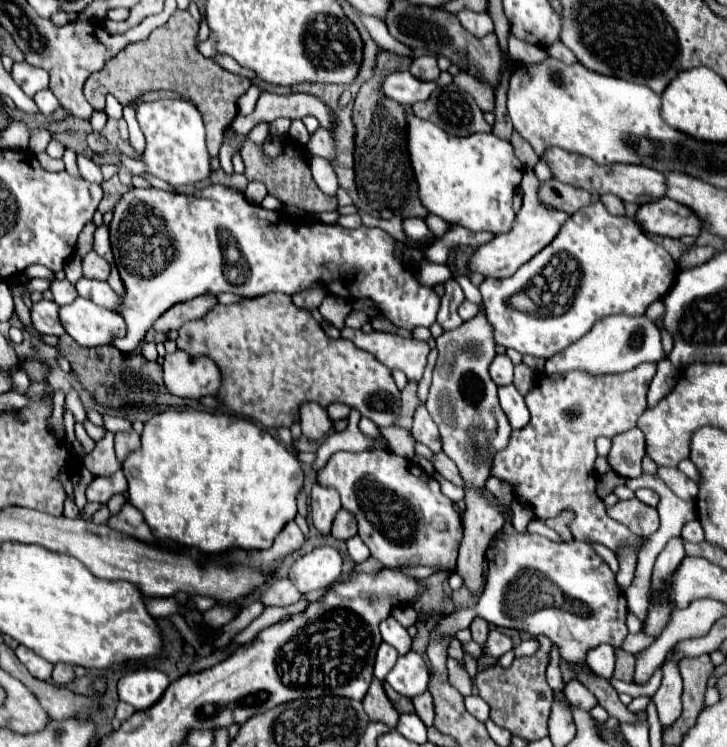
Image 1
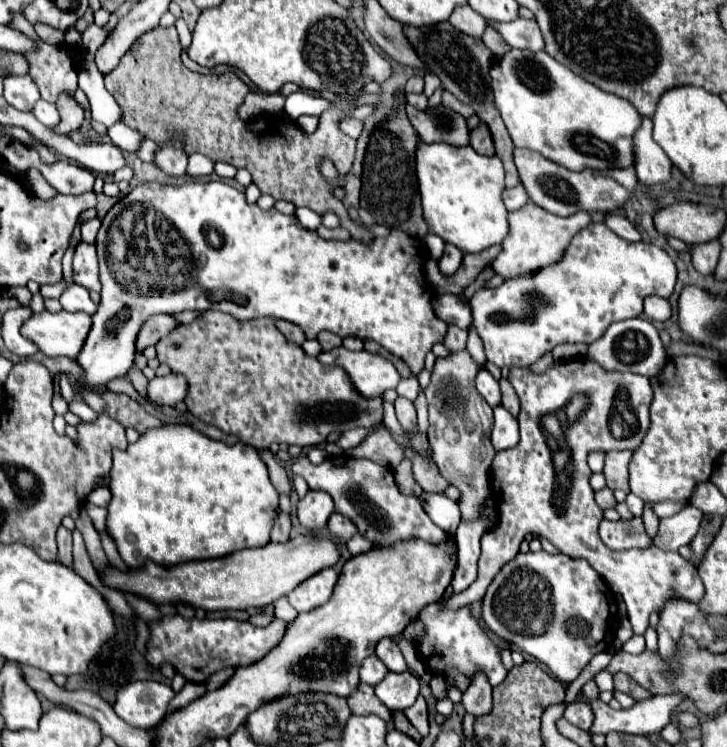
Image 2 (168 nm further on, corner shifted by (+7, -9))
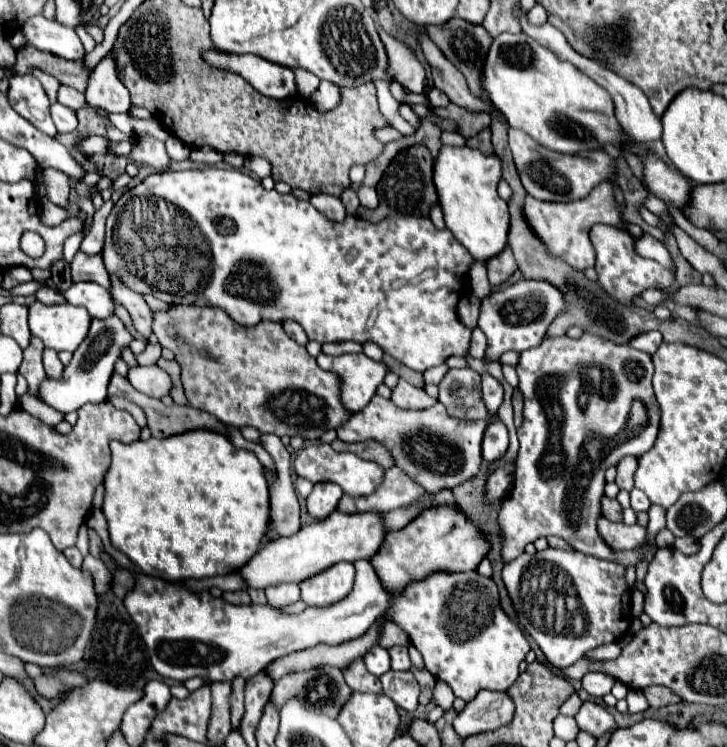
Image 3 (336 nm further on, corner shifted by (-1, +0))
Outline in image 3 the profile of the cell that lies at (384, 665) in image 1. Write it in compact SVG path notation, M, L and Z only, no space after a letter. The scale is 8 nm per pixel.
M375 646L375 648L371 648L367 654L365 654L365 666L367 666L367 670L371 672L371 674L375 674L375 676L381 676L381 674L385 674L391 666L389 666L389 654L387 654L387 650L385 648L381 648L381 646Z

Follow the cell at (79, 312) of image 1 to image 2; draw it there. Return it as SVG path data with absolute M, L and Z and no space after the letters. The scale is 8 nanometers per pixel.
M33 313L21 327L25 339L33 341L47 357L75 359L91 329L87 313Z

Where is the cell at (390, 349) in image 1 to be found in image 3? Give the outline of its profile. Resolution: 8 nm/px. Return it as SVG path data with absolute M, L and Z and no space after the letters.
M319 354L317 364L323 370L333 370L341 376L341 400L351 412L363 410L375 396L377 386L383 384L385 376L391 372L385 362L371 360L365 354L341 354L329 356Z

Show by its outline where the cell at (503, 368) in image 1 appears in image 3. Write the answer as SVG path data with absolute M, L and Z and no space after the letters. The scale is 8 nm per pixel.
M483 372L483 400L485 400L485 406L489 408L489 414L493 416L493 412L499 410L501 402L503 402L503 384L493 378L491 374Z

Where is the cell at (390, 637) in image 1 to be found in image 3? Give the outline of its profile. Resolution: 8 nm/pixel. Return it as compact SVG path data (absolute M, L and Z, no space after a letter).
M391 646L387 652L391 656L391 670L409 670L411 668L411 660L409 660L407 648Z

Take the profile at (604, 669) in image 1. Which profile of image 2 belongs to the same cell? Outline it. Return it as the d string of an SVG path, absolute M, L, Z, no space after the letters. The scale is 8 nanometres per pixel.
M599 671L599 673L595 675L595 683L597 683L599 691L613 691L613 689L615 689L615 687L613 687L613 677L611 677L607 671Z

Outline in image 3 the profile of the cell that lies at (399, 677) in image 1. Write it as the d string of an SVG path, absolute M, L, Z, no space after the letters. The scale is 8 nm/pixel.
M389 670L381 676L383 684L383 694L389 696L399 708L413 712L417 708L417 698L419 698L419 682L415 680L413 672L395 672Z

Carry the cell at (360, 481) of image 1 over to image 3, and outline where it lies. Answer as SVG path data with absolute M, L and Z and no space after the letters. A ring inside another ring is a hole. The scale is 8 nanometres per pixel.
M311 444L301 450L295 458L295 472L313 484L317 482L335 482L343 488L347 496L371 496L385 478L385 468L377 462L363 460L351 452L335 452L329 444ZM335 476L335 478L331 478Z

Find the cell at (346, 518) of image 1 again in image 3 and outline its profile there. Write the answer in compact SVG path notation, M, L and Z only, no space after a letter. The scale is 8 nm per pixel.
M393 466L387 470L381 488L377 488L373 496L367 496L367 498L343 496L337 510L349 512L349 514L383 512L383 510L395 510L399 506L405 506L407 502L415 502L421 496L425 496L425 488L413 482L411 478L405 478L401 468Z

